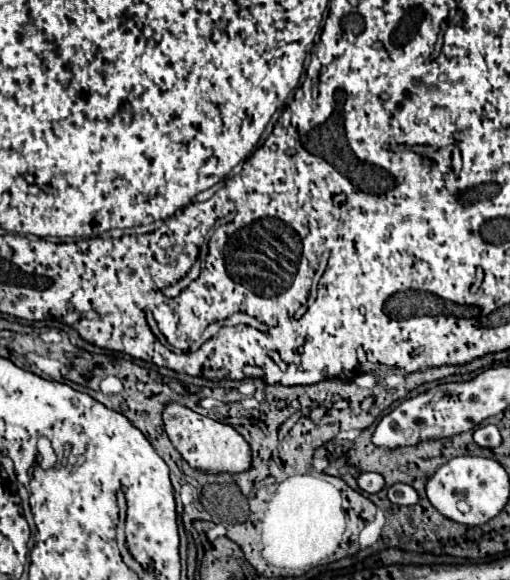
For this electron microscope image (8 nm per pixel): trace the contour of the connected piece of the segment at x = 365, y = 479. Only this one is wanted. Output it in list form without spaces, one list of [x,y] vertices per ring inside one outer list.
[[[363,472],[361,476],[359,476],[359,480],[357,480],[357,484],[359,484],[359,488],[361,490],[365,490],[365,492],[369,492],[369,494],[373,494],[373,492],[379,492],[381,488],[383,488],[383,480],[381,480],[381,476],[379,474],[375,474],[375,472]]]

